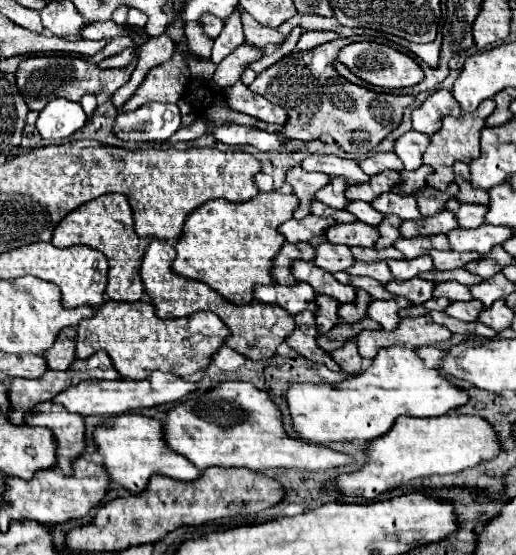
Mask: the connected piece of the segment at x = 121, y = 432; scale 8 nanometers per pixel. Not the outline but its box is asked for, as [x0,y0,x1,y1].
[95,414,201,494]

